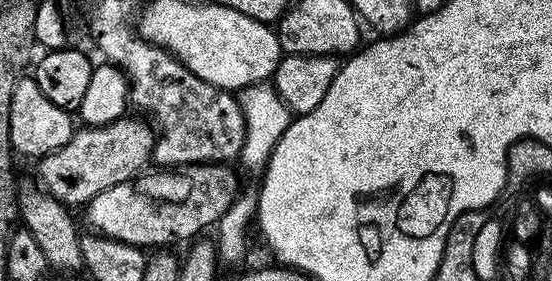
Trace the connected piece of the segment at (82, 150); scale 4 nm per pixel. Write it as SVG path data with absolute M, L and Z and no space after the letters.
M125 115L104 126L75 128L72 139L64 147L37 158L41 188L66 207L85 207L100 191L134 180L149 166L146 164L151 164L156 136L151 122L138 117Z

